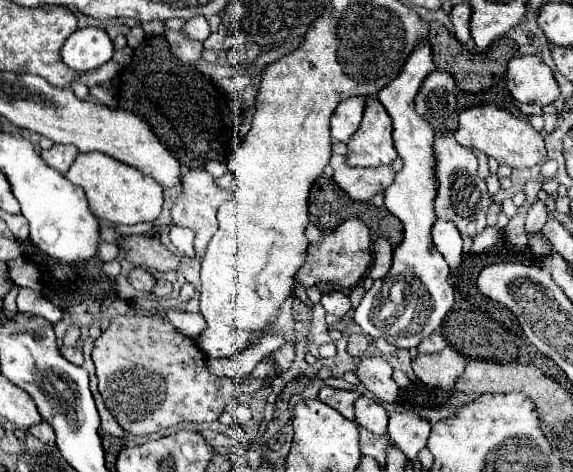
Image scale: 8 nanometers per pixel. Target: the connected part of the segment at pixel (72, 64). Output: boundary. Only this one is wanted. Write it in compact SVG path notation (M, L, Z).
M82 28L76 30L66 42L62 44L60 56L62 62L80 74L86 74L94 68L100 68L112 58L114 46L108 34L100 28Z

